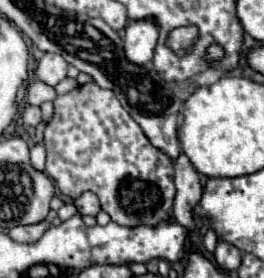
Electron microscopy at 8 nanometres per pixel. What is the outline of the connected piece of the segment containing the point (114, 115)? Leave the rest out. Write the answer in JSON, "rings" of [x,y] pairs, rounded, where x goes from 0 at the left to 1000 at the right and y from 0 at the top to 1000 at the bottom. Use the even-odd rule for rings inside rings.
{"rings":[[[367,299],[307,306],[246,342],[223,342],[201,363],[201,421],[170,442],[170,529],[178,529],[178,586],[170,622],[201,637],[216,680],[261,709],[292,716],[292,701],[322,687],[352,687],[390,759],[420,773],[436,802],[511,817],[519,802],[595,809],[633,788],[655,759],[655,594],[640,558],[602,543],[564,514],[542,464],[504,435],[504,421],[458,385],[451,356],[413,320],[367,313]]]}

